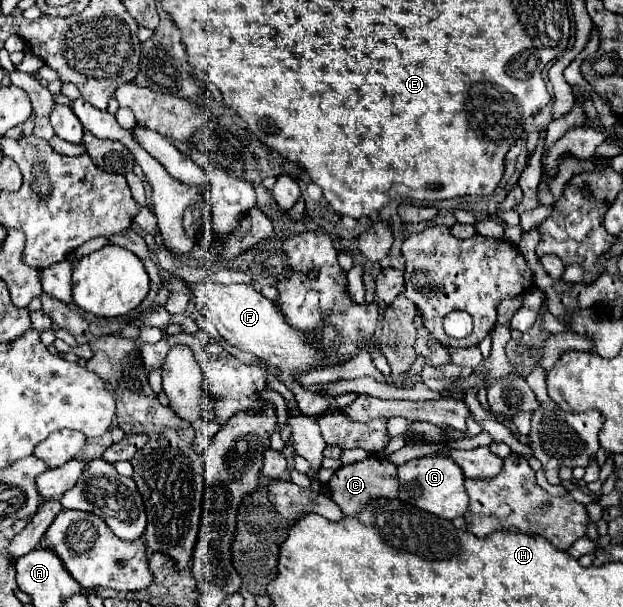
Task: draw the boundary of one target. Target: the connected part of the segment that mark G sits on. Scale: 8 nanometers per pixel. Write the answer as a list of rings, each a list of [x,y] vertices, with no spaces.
[[[432,455],[432,457],[412,459],[404,465],[400,465],[398,467],[398,485],[400,485],[398,499],[402,503],[414,505],[414,507],[434,513],[442,519],[462,517],[468,509],[468,493],[464,489],[464,473],[454,461],[450,461],[450,457]]]

